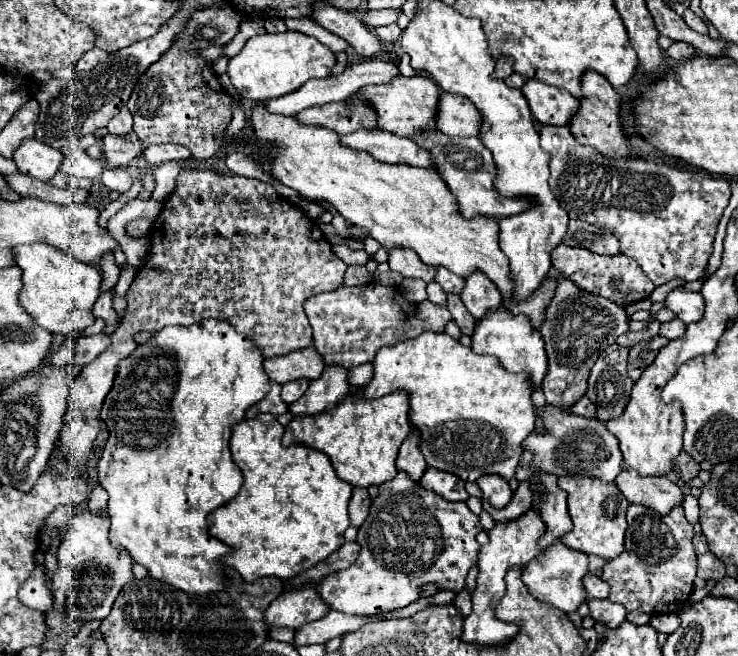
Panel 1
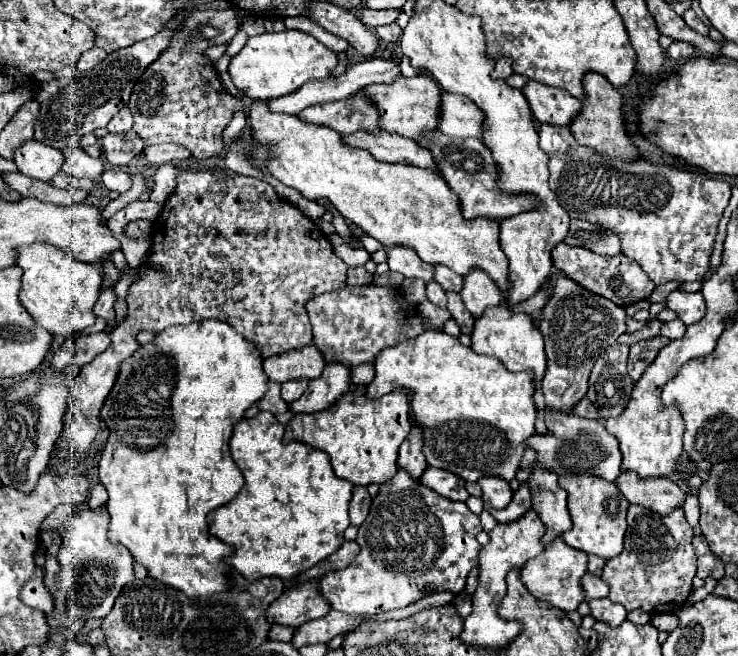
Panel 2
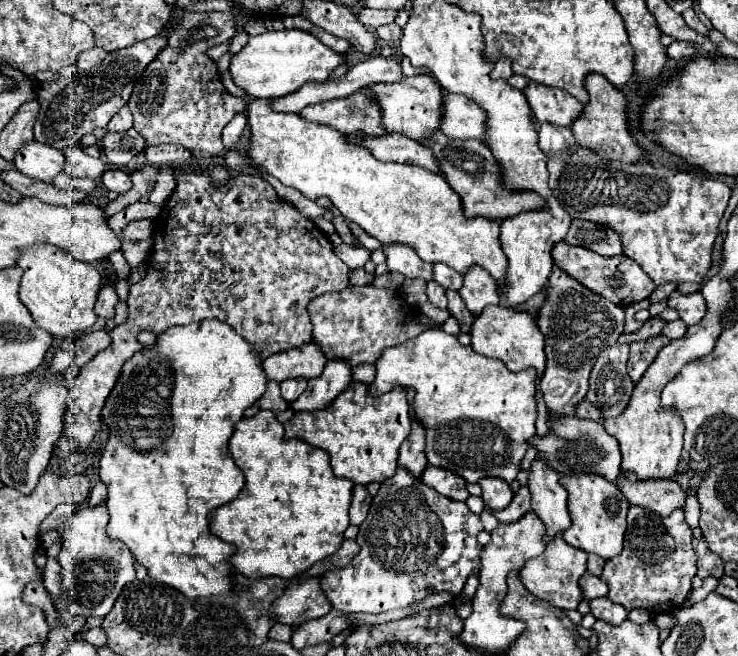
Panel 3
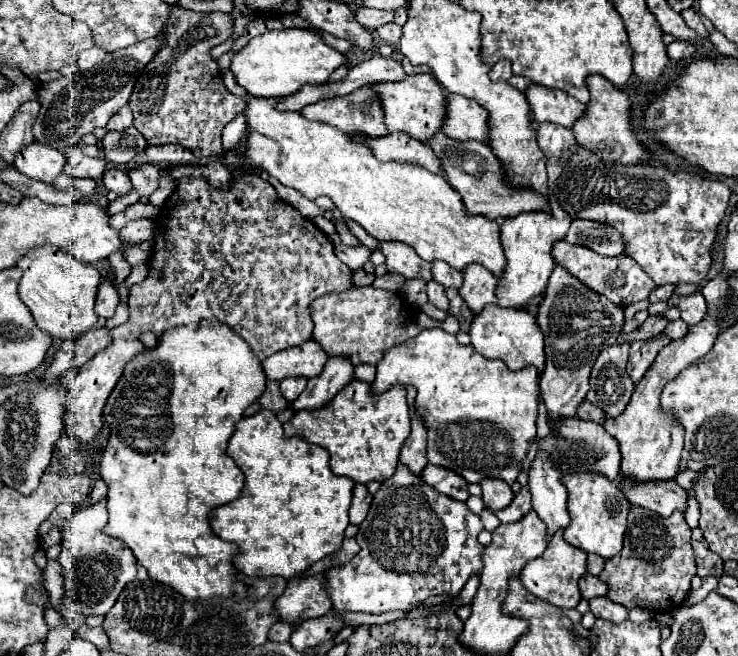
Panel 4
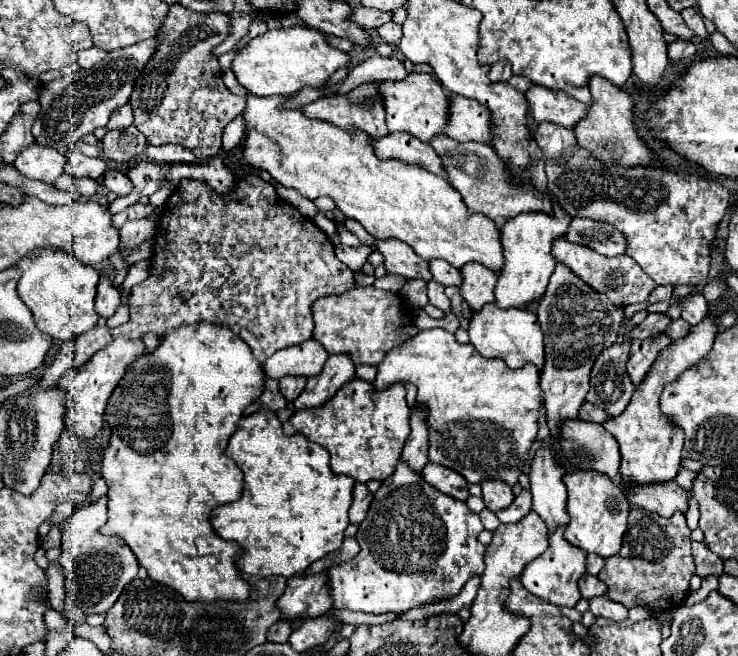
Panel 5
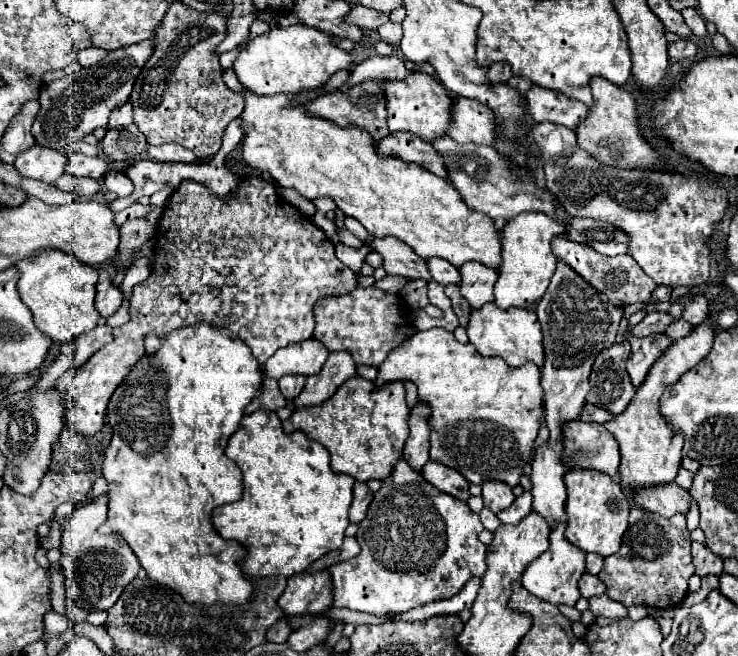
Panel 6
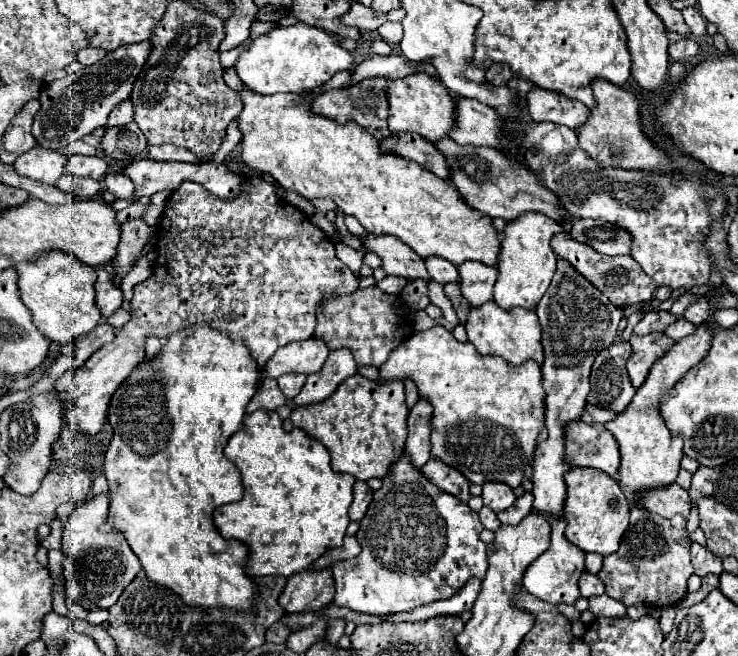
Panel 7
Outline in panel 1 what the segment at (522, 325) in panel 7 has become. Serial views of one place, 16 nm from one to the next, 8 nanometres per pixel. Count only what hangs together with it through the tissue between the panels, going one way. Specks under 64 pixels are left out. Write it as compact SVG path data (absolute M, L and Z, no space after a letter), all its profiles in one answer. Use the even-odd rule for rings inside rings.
M504 310L504 320L478 320L476 332L472 336L472 350L476 354L496 356L506 372L526 372L534 388L542 386L542 380L548 372L544 340L538 330L532 330L530 320L522 314L512 316L508 314L508 310Z

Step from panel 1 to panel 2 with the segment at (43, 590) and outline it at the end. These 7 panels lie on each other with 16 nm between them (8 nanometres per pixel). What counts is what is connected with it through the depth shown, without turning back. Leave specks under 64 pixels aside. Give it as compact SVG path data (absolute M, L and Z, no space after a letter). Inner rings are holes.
M38 566L34 576L22 586L20 590L20 600L26 606L32 608L42 608L46 614L52 612L52 594L50 590L44 586L44 568Z

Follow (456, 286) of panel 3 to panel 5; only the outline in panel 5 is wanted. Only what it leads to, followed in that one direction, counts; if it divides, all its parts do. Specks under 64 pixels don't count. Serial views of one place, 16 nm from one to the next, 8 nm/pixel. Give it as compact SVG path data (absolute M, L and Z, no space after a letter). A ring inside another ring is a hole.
M432 260L430 272L432 272L434 280L442 286L460 286L462 284L462 274L456 272L456 268L452 268L450 264L444 264L444 260Z

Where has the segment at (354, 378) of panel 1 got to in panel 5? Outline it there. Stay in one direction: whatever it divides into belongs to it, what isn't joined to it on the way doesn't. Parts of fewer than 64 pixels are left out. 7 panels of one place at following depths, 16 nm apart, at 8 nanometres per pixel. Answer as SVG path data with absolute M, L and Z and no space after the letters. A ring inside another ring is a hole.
M358 365L355 370L355 376L363 380L374 382L377 374L377 368L371 365Z

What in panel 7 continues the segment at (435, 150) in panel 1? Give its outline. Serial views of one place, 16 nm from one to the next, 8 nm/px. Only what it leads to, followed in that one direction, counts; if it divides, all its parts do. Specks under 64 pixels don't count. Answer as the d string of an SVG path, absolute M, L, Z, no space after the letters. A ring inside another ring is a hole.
M448 136L436 140L434 146L444 154L450 168L450 180L454 182L456 190L462 194L470 208L484 212L490 218L504 218L506 222L514 220L522 212L542 212L550 218L558 218L558 212L562 208L556 196L552 196L552 192L540 186L536 176L526 166L510 162L496 148L472 144L460 146Z

